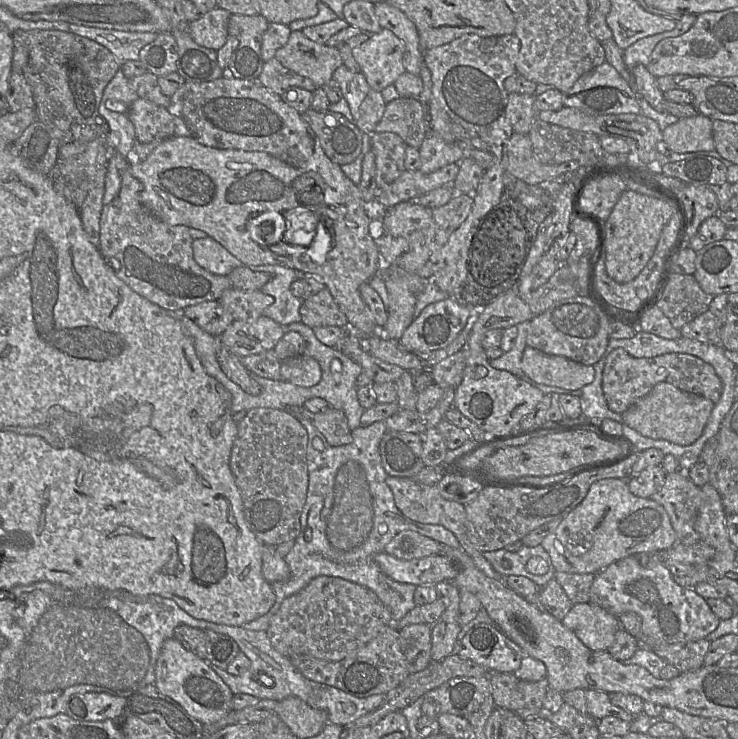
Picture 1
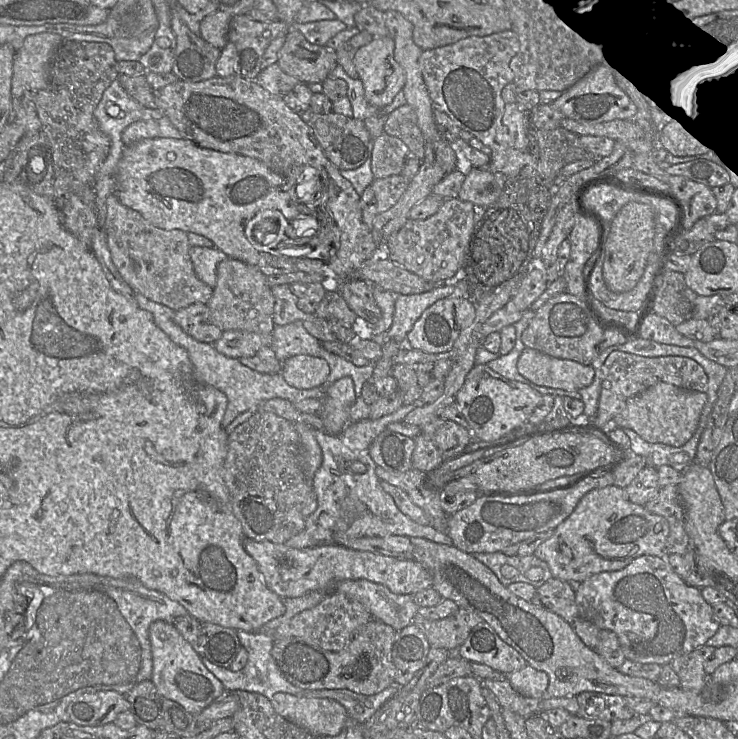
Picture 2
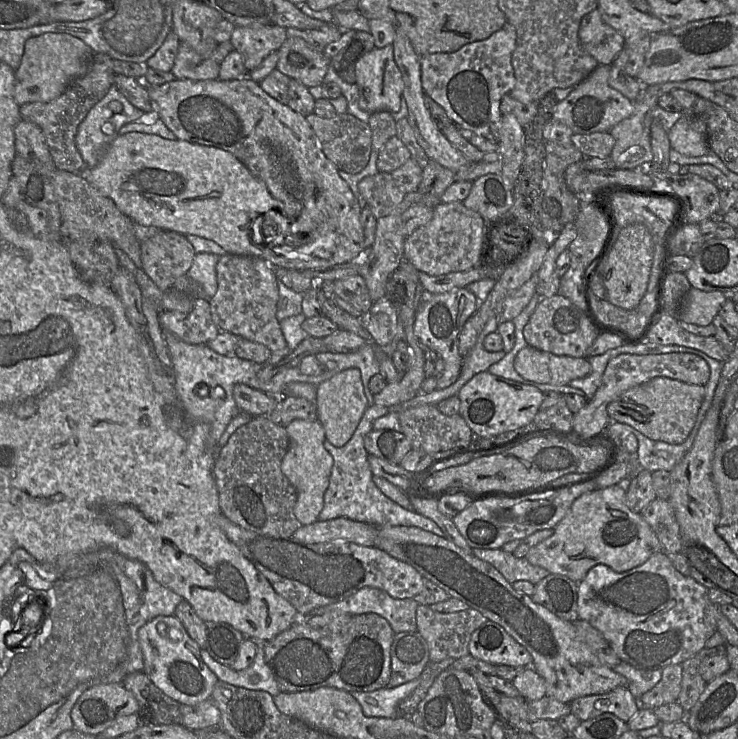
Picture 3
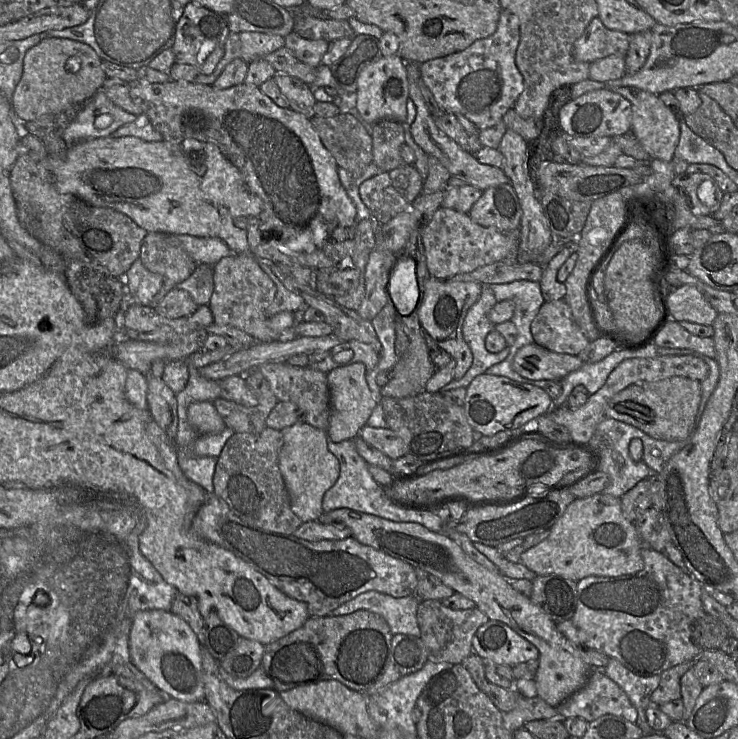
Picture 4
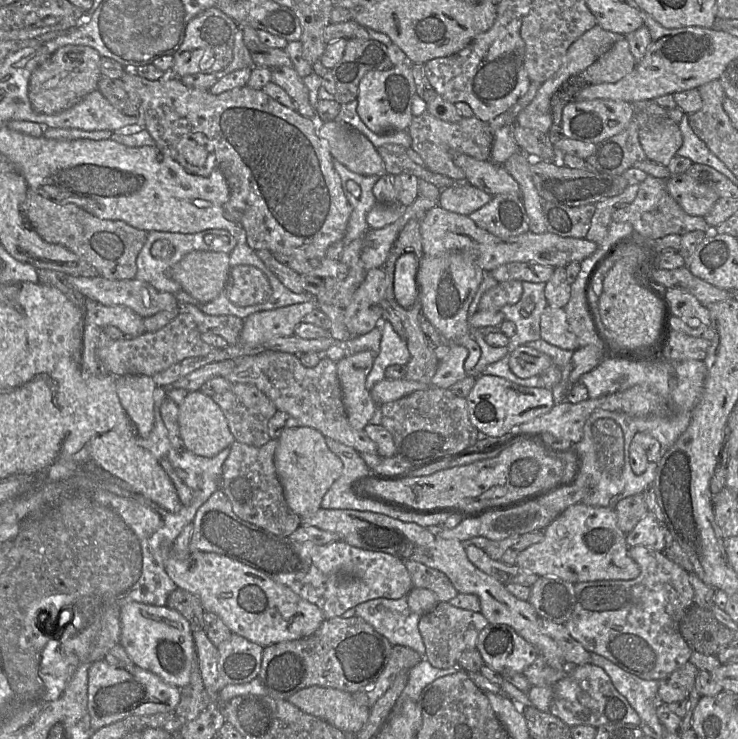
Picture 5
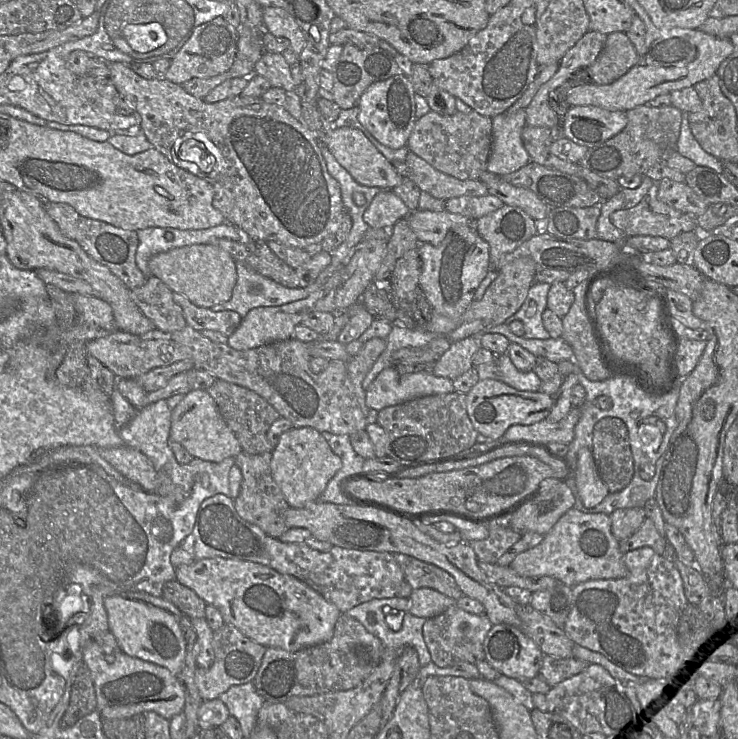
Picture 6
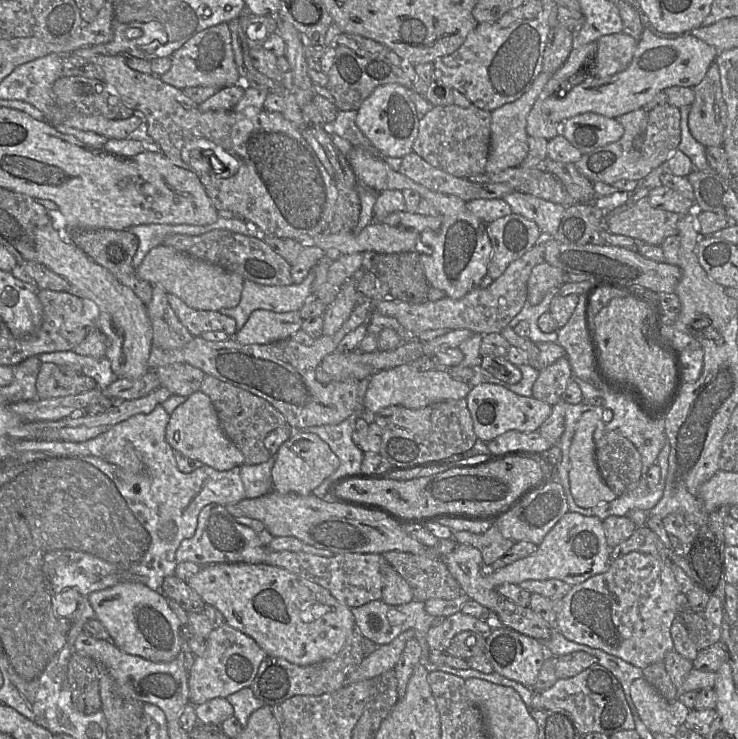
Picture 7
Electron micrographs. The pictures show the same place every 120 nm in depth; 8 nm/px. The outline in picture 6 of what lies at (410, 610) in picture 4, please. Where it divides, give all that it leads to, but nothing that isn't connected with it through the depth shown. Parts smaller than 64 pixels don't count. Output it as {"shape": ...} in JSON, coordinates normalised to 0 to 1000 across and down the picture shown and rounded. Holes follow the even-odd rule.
{"shape":[[[557,809],[504,811],[472,825],[469,831],[485,839],[503,858],[514,863],[523,878],[547,878],[560,876],[570,903],[583,897],[584,888],[573,862],[573,846],[579,838],[557,831]]]}

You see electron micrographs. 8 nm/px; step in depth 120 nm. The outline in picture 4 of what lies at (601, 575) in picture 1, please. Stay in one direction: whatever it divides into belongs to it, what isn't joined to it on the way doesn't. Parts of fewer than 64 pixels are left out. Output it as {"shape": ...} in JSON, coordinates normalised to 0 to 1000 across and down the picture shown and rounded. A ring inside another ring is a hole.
{"shape":[[[878,739],[869,742],[869,754],[873,759],[873,769],[860,775],[840,778],[836,781],[821,779],[795,779],[782,786],[782,819],[776,835],[778,846],[791,858],[791,874],[821,885],[825,890],[837,893],[843,900],[851,904],[862,913],[881,916],[896,913],[901,907],[911,904],[931,894],[942,894],[951,878],[946,877],[936,866],[936,846],[954,828],[950,815],[951,792],[936,778],[928,775],[923,769],[909,760],[902,751],[892,747]]]}

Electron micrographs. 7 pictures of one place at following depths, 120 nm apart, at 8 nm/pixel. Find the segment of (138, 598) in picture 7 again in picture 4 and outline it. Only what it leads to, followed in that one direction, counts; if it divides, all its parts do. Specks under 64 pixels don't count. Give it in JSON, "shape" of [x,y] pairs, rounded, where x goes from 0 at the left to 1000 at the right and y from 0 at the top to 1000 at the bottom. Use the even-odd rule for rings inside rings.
{"shape":[[[187,827],[175,855],[176,894],[226,942],[251,950],[276,946],[272,871],[256,846],[232,827]]]}

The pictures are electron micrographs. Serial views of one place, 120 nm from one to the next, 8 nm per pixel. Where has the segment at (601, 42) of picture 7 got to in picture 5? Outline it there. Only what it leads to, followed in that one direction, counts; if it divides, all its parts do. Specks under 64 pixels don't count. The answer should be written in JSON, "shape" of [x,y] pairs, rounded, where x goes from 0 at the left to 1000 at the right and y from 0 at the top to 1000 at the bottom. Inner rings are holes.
{"shape":[[[848,50],[837,54],[787,100],[795,114],[833,112],[851,101],[862,81],[854,70]]]}

